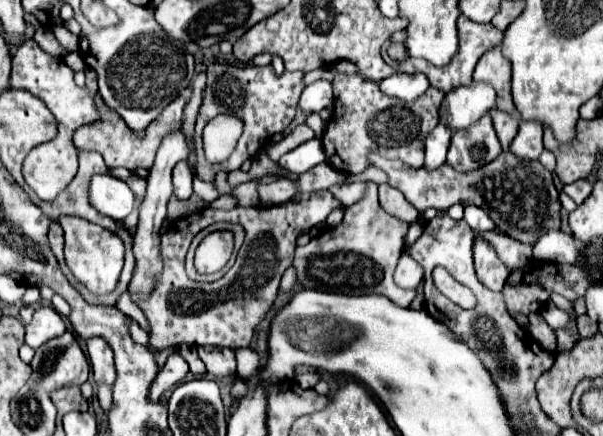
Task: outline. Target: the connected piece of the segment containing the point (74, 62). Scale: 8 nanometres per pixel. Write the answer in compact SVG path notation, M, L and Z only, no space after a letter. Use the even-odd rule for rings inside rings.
M78 51L69 52L64 57L64 62L75 72L85 69L85 62L83 57L81 57L81 53Z

